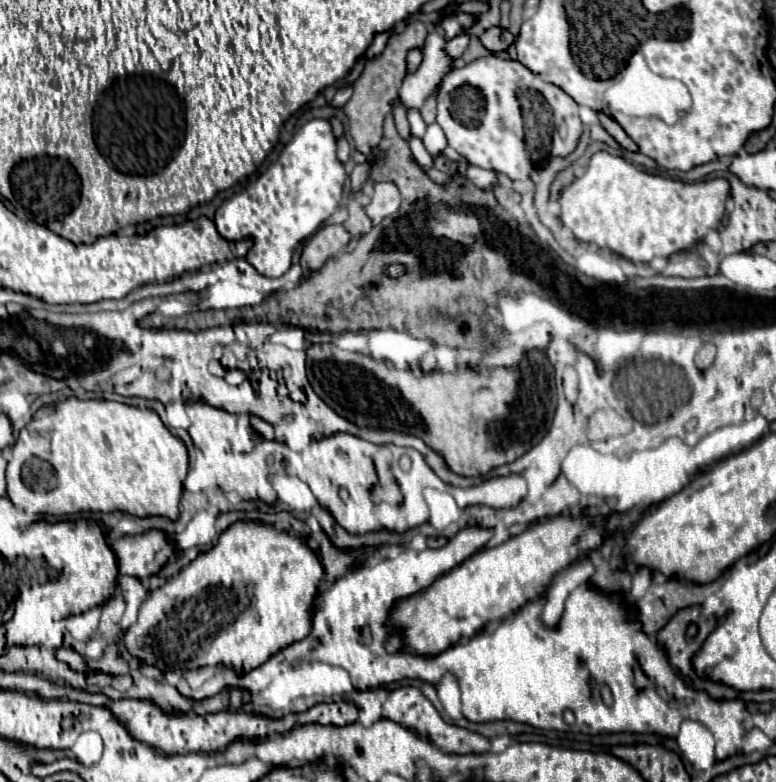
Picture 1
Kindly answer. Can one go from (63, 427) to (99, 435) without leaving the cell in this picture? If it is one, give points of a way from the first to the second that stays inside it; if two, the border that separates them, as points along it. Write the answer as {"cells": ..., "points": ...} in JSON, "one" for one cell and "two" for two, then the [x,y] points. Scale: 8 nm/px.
{"cells":"one","points":[[87,420]]}

